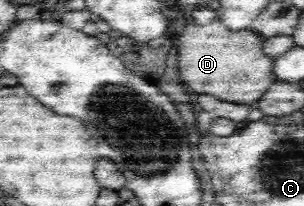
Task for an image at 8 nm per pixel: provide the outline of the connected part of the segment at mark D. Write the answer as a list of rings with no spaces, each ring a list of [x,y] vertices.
[[[218,19],[212,21],[210,25],[188,25],[180,37],[180,47],[178,47],[178,67],[180,67],[180,77],[186,85],[192,87],[196,93],[204,95],[214,95],[220,101],[228,103],[256,103],[262,99],[262,95],[268,91],[272,83],[276,83],[276,77],[272,73],[274,61],[262,53],[262,39],[252,33],[252,31],[230,31],[226,29]]]

